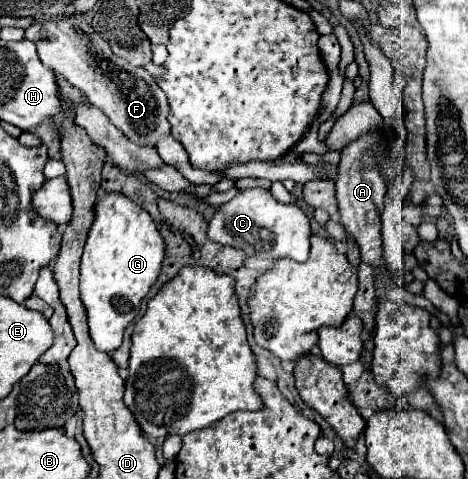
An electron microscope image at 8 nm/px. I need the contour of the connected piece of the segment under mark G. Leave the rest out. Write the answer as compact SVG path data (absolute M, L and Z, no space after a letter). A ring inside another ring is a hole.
M105 195L103 199L97 201L95 221L89 231L85 251L83 251L83 261L81 261L81 299L87 309L91 339L99 351L113 353L121 347L125 327L139 315L141 301L157 281L163 259L165 259L165 241L159 235L147 211L131 203L131 199L127 199L125 195Z

